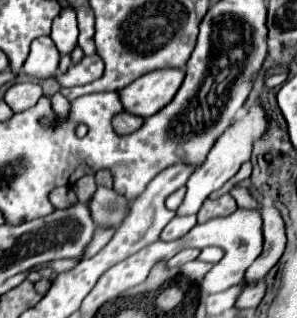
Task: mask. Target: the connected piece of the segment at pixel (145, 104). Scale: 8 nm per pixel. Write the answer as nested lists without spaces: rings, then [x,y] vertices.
[[[175,67],[155,69],[135,79],[123,91],[119,91],[119,97],[123,99],[125,111],[147,119],[155,115],[159,109],[163,109],[175,97],[183,79],[185,79],[183,69]]]

